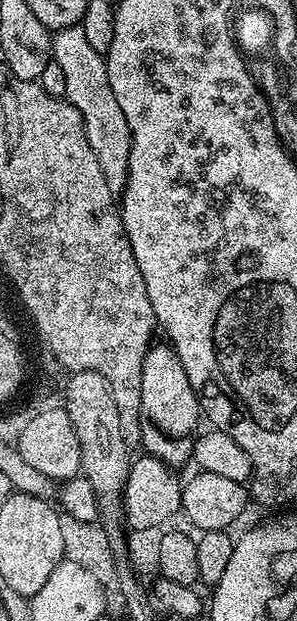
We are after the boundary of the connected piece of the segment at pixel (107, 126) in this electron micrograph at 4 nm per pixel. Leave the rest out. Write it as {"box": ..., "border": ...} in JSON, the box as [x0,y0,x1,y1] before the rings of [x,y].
{"box":[52,26,132,196],"border":[[[81,26],[66,27],[53,36],[52,59],[60,65],[60,69],[64,69],[65,98],[69,99],[84,121],[88,145],[92,145],[92,153],[96,153],[96,161],[100,161],[100,169],[104,173],[104,181],[108,181],[110,194],[121,196],[122,190],[126,188],[132,137],[128,121],[124,121],[124,112],[112,93],[112,85],[108,85],[108,69],[103,52],[88,45],[88,37],[82,32]]]}

